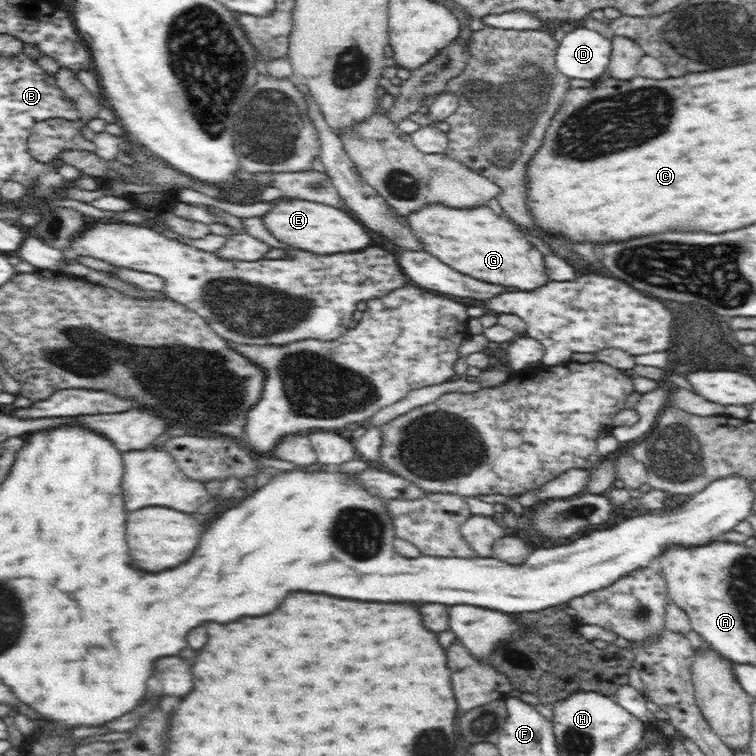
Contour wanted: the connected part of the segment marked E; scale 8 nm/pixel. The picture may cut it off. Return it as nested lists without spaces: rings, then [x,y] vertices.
[[[280,198],[279,202],[274,203],[262,216],[264,216],[262,223],[274,238],[294,248],[316,252],[318,255],[356,252],[358,248],[364,248],[366,244],[370,244],[370,236],[366,234],[362,223],[358,223],[342,209],[332,205],[302,199]]]

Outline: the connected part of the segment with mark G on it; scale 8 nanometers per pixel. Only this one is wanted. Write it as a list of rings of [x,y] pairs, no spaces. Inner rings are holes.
[[[428,204],[402,217],[422,243],[422,250],[466,276],[489,284],[517,287],[520,291],[536,291],[550,282],[544,273],[544,255],[524,238],[509,218],[494,213],[486,205],[449,208]]]

